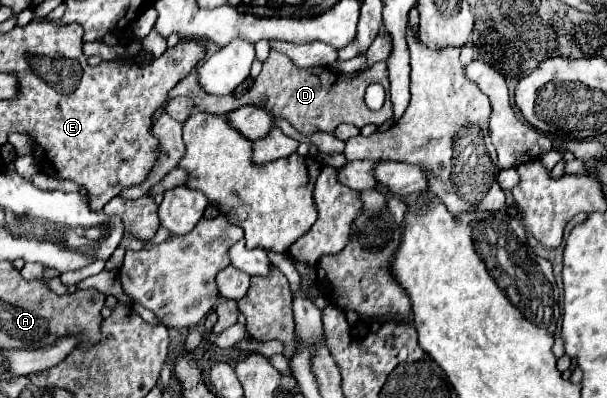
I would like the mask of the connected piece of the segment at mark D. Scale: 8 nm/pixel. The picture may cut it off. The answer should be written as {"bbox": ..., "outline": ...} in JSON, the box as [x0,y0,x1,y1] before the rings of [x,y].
{"bbox":[169,50,393,136],"outline":[[[279,50],[269,52],[269,58],[263,62],[263,70],[261,74],[255,78],[251,90],[247,94],[243,94],[241,98],[235,98],[233,94],[227,94],[225,98],[217,98],[213,94],[205,94],[205,90],[201,90],[201,86],[197,86],[197,74],[191,72],[189,76],[185,76],[171,92],[169,98],[175,96],[191,96],[197,104],[197,108],[201,112],[211,112],[211,114],[223,114],[227,116],[229,112],[253,104],[253,106],[261,106],[271,110],[277,118],[285,118],[295,130],[299,130],[305,136],[311,136],[315,132],[327,132],[333,134],[335,128],[339,124],[353,124],[357,128],[363,128],[365,124],[383,124],[385,120],[389,120],[393,116],[393,106],[391,100],[387,98],[383,108],[373,112],[365,106],[363,96],[365,96],[365,88],[373,82],[383,84],[385,92],[389,92],[389,78],[387,78],[387,64],[385,62],[377,62],[371,68],[359,72],[359,74],[339,74],[333,72],[331,68],[297,68],[289,56],[281,54]]]}

